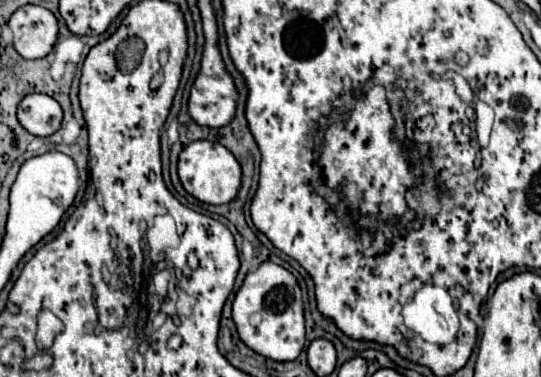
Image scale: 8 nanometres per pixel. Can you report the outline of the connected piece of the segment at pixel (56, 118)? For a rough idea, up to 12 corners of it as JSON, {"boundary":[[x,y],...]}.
{"boundary":[[33,93],[17,119],[29,133],[47,137],[63,111],[53,97]]}

